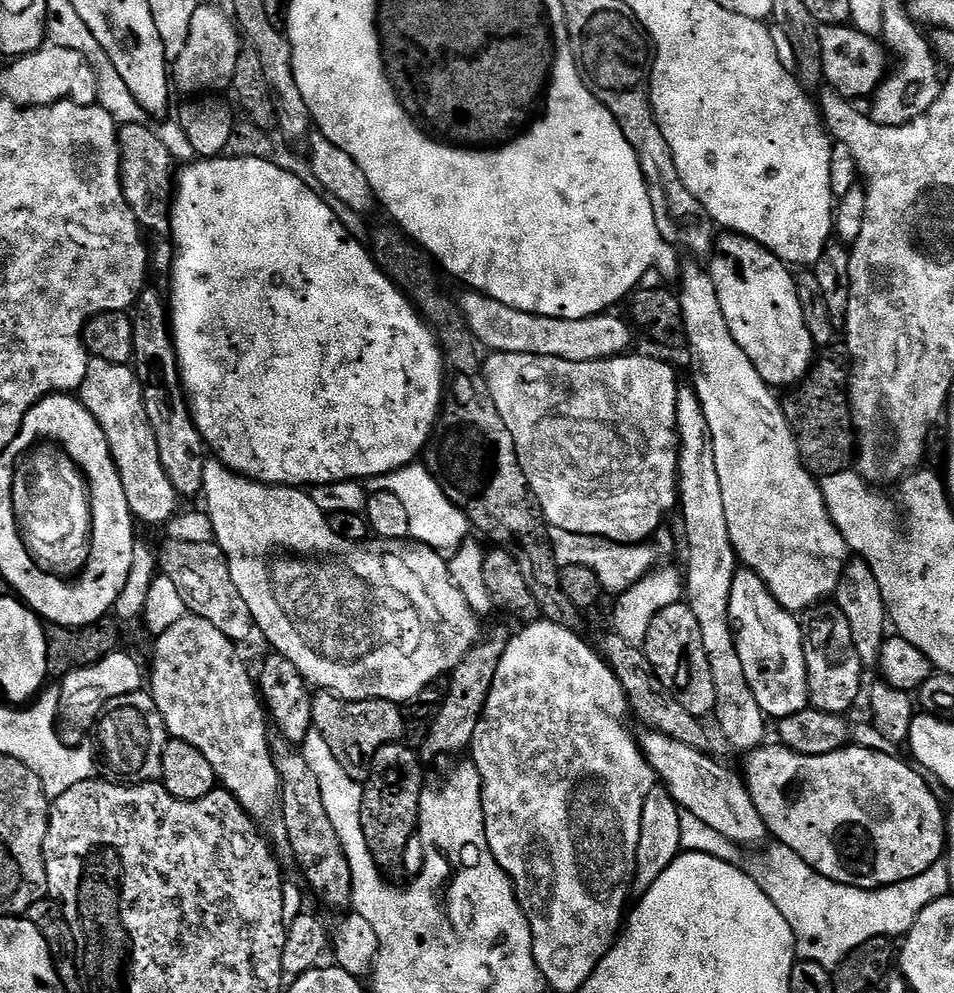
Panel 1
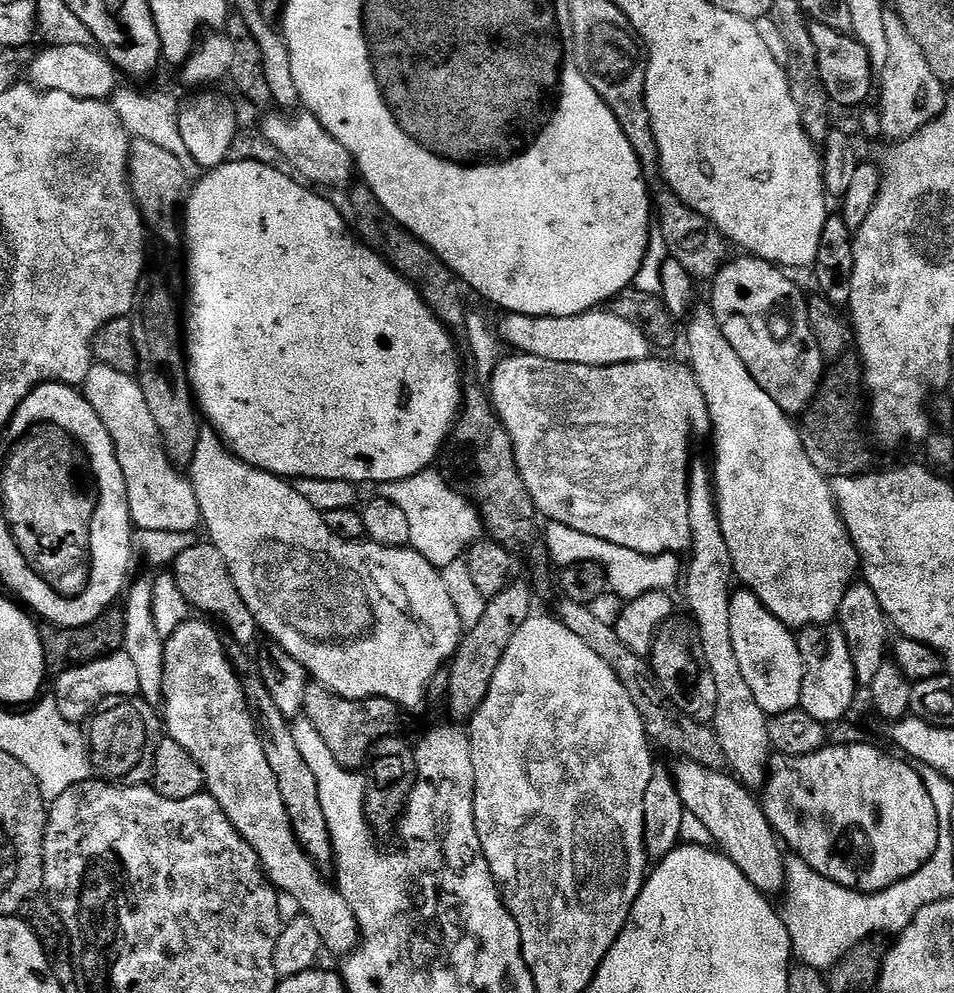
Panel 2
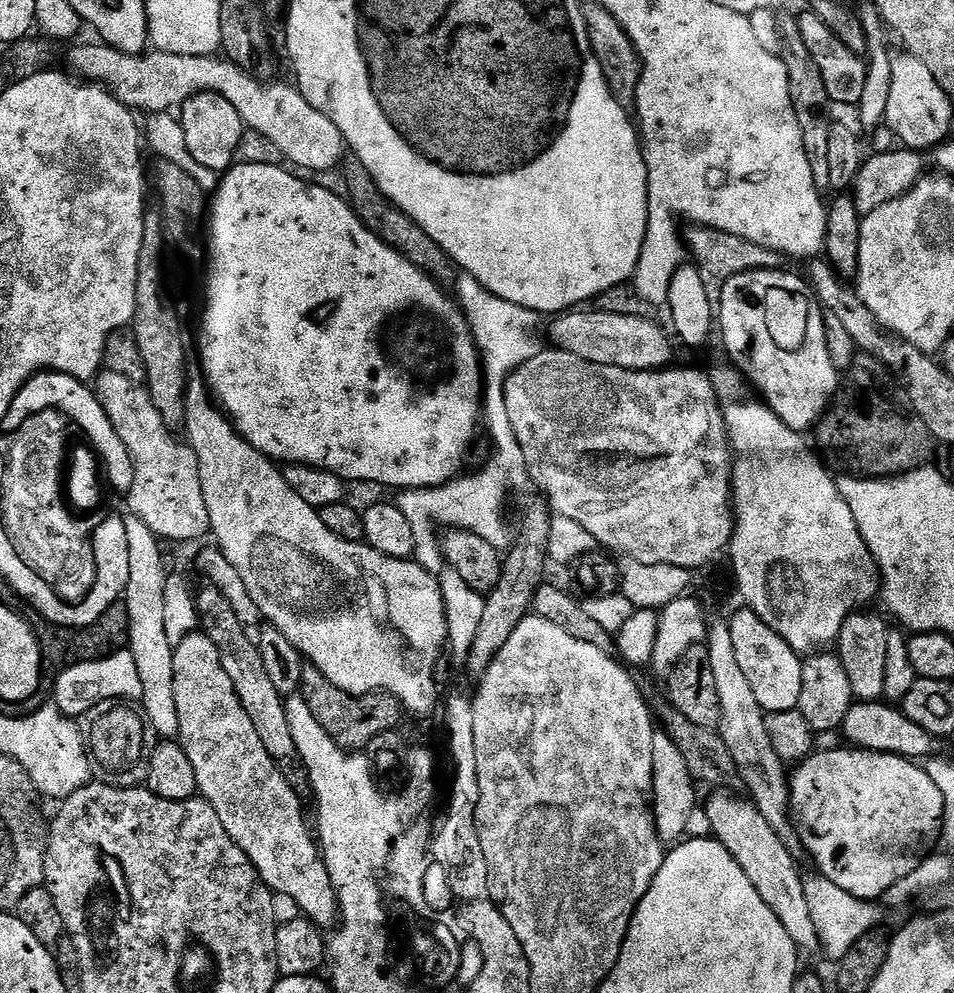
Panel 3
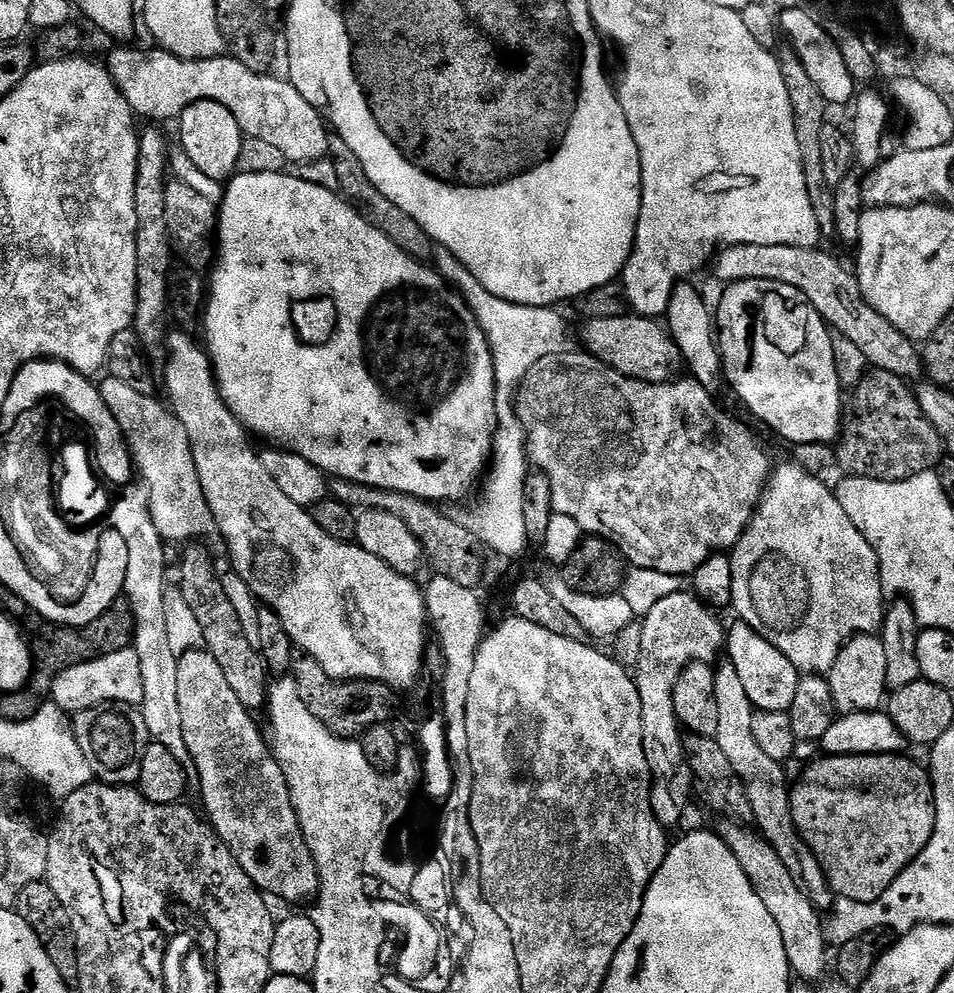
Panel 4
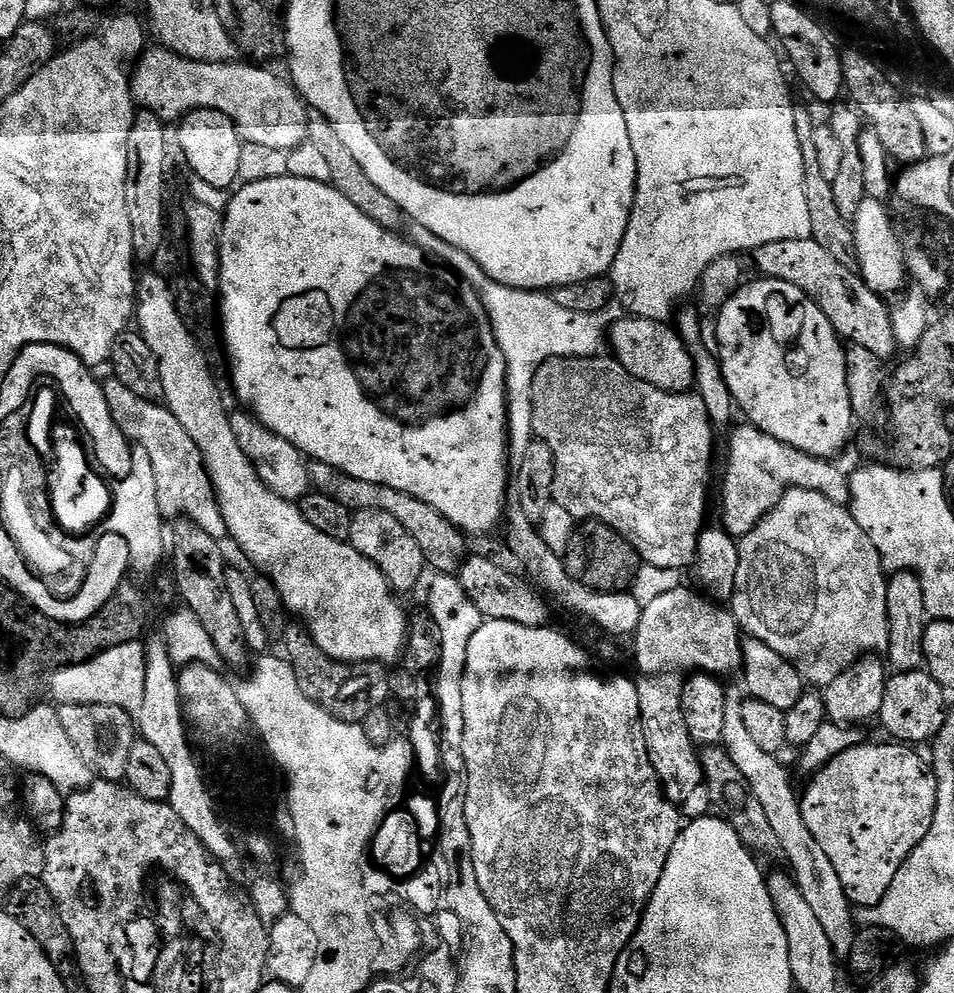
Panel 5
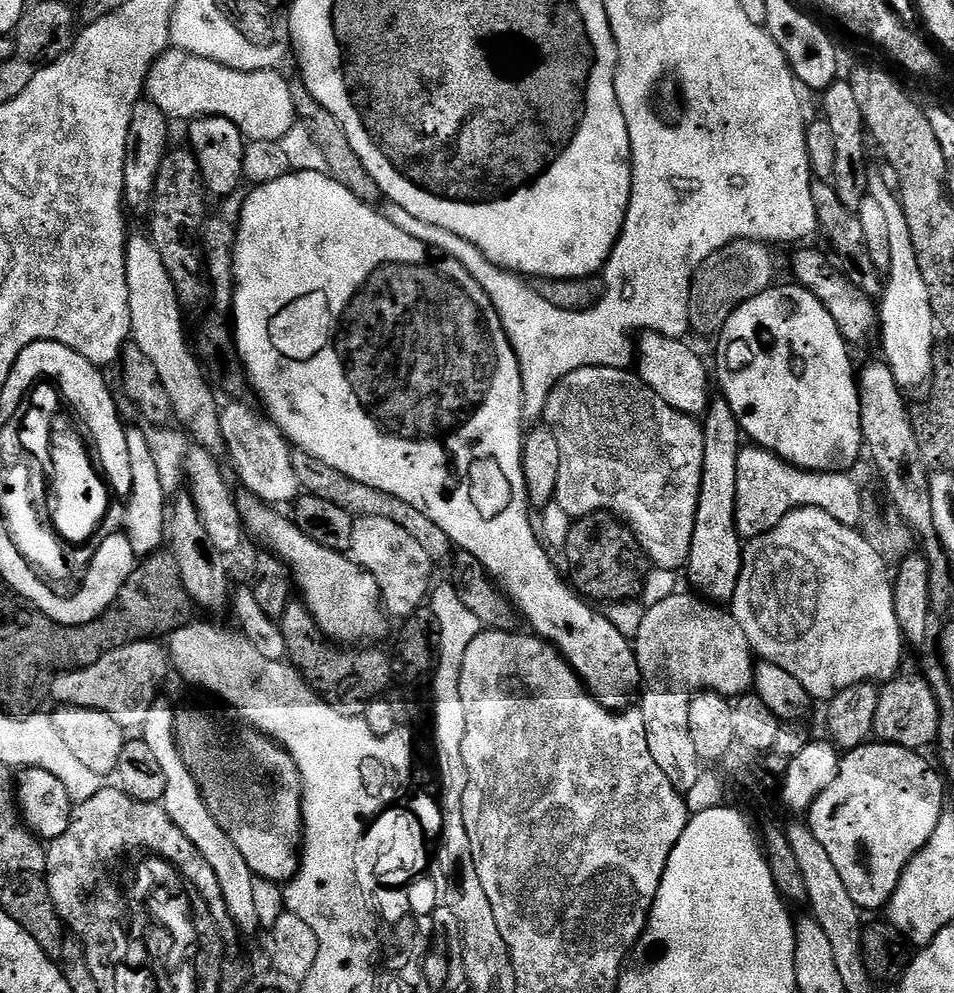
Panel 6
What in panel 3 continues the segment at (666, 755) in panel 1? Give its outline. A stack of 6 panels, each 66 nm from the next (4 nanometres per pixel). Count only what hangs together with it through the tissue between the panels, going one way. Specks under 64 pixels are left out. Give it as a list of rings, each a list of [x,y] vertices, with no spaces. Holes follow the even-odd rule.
[[[716,790],[706,801],[712,836],[742,866],[742,874],[750,878],[758,898],[774,912],[774,918],[782,924],[782,930],[790,936],[794,946],[801,953],[816,952],[819,949],[818,934],[814,930],[814,918],[810,918],[810,906],[804,893],[805,877],[800,876],[796,864],[792,861],[793,853],[784,845],[782,838],[773,831],[762,814],[752,805],[751,799],[743,795],[732,796],[731,791]],[[744,799],[744,800],[743,800]]]

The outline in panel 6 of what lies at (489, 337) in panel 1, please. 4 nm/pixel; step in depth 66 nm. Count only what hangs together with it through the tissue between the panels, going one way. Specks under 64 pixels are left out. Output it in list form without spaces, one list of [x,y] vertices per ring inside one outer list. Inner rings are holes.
[[[657,332],[639,333],[638,343],[634,348],[634,360],[638,365],[638,375],[640,380],[646,386],[650,386],[654,390],[654,394],[658,394],[658,398],[662,398],[662,402],[666,402],[670,406],[674,406],[674,410],[685,412],[688,416],[697,418],[703,417],[708,408],[710,401],[710,393],[708,394],[708,376],[710,380],[710,368],[704,365],[704,360],[691,348],[690,345],[684,344],[683,339],[675,340],[669,336],[663,336]]]

